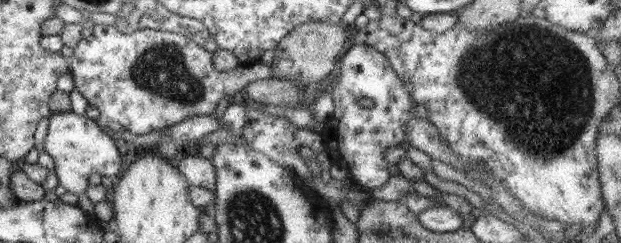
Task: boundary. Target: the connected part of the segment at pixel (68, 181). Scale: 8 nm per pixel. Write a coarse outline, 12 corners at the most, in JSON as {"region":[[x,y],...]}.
{"region":[[52,113],[43,147],[58,185],[96,217],[89,176],[114,177],[121,153],[101,121]]}

